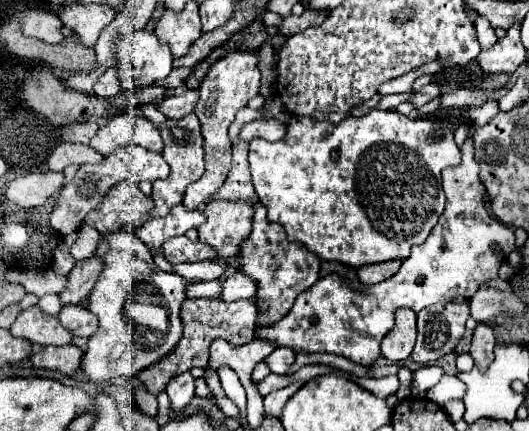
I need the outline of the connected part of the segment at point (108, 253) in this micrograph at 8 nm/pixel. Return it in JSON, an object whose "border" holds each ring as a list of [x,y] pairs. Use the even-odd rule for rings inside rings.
{"border":[[[134,232],[102,234],[100,244],[96,248],[96,256],[102,260],[102,272],[100,272],[100,276],[94,284],[94,290],[88,298],[88,310],[98,316],[100,328],[88,340],[88,352],[82,358],[82,370],[94,384],[102,384],[112,378],[136,376],[140,368],[148,368],[148,366],[160,362],[160,358],[166,356],[178,344],[178,340],[182,336],[180,306],[186,300],[188,286],[194,282],[188,282],[186,278],[182,278],[178,274],[162,272],[154,264],[150,248],[144,246],[144,242],[140,242],[140,238],[136,238]],[[140,280],[150,282],[164,298],[164,304],[168,310],[168,330],[166,332],[134,330],[132,320],[126,314],[126,302],[128,302],[128,296],[134,290],[136,282],[140,282]]]}

